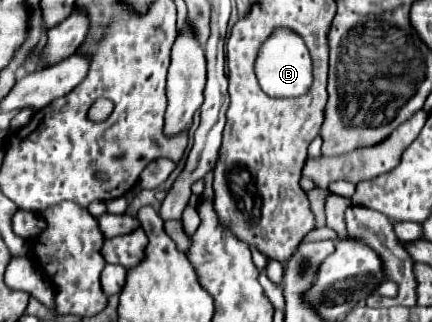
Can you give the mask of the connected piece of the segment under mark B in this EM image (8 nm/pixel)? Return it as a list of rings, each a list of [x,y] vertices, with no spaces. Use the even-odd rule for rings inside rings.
[[[276,29],[260,49],[260,55],[256,59],[256,75],[258,75],[260,87],[270,97],[282,99],[282,97],[304,95],[304,91],[310,89],[310,83],[312,83],[312,59],[304,41],[290,29]]]

